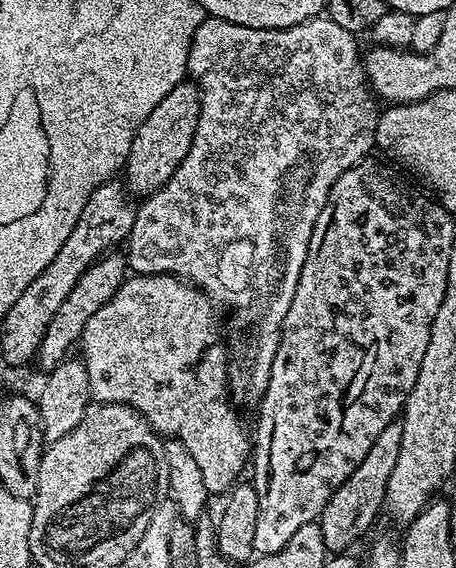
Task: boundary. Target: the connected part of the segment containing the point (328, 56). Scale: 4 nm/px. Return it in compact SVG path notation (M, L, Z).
M207 16L191 37L187 72L192 79L197 80L199 87L201 112L197 120L197 132L189 148L189 156L181 160L169 184L142 199L141 205L136 209L135 223L125 243L125 257L128 267L135 274L171 274L174 278L181 278L184 282L199 287L212 302L224 302L231 309L231 319L228 322L226 319L225 322L225 341L229 355L227 381L229 393L240 407L258 407L259 401L263 399L263 393L269 384L269 372L273 368L273 356L277 356L277 344L281 340L285 316L289 312L289 304L293 304L297 280L301 280L301 268L309 252L309 240L313 236L317 216L321 216L321 208L325 208L333 184L337 184L337 180L346 170L364 161L370 155L367 154L370 150L376 149L375 129L381 110L380 107L375 107L377 98L367 80L367 71L363 68L364 55L361 50L359 54L359 41L356 35L333 24L333 20L326 16L316 16L289 28L245 28L229 20Z

